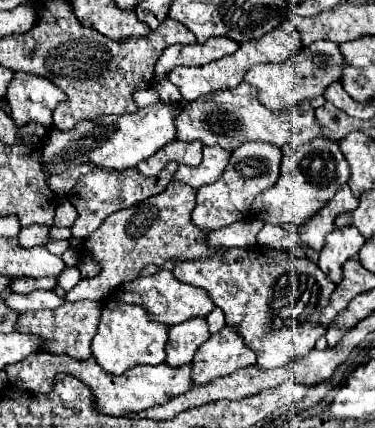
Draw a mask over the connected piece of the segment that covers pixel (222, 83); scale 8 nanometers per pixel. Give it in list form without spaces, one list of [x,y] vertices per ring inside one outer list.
[[[285,21],[277,29],[273,29],[269,35],[263,35],[259,39],[251,39],[249,43],[241,43],[241,47],[227,57],[221,57],[221,59],[201,65],[201,67],[175,67],[167,77],[173,85],[179,87],[185,101],[195,101],[197,97],[207,95],[211,91],[223,91],[223,89],[237,87],[243,81],[243,75],[249,67],[253,67],[257,63],[281,63],[281,61],[289,59],[299,49],[301,49],[299,33],[291,21]]]

